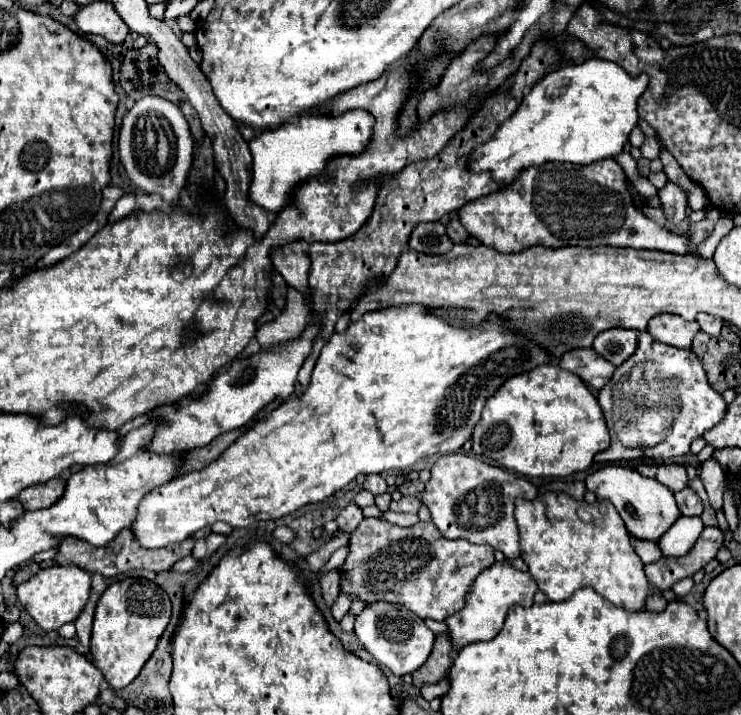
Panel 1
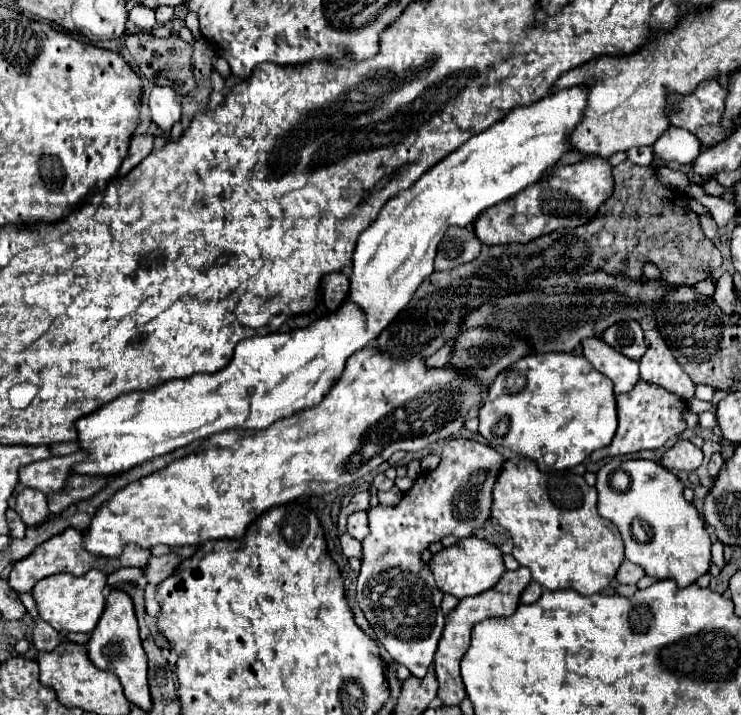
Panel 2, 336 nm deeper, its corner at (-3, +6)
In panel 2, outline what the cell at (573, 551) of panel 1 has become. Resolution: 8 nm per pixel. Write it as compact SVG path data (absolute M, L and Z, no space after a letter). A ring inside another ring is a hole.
M511 458L503 462L503 468L497 476L493 488L491 518L511 532L513 538L513 556L521 566L531 570L535 582L547 590L575 590L583 596L601 592L615 578L615 570L625 560L623 540L619 530L599 516L597 512L597 490L589 486L583 476L573 474L571 470L539 470L535 462L527 458Z

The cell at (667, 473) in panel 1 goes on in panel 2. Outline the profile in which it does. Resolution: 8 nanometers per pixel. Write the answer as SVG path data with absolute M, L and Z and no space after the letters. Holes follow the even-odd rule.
M679 440L673 448L669 448L661 460L667 470L683 470L691 472L699 468L703 462L703 452L689 440Z

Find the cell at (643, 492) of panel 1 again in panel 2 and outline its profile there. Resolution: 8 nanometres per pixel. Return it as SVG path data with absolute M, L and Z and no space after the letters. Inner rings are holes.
M613 460L597 472L595 488L599 492L599 514L603 518L611 520L619 528L619 532L623 536L623 544L625 544L625 558L631 560L633 564L641 566L647 576L653 576L657 580L671 578L677 582L679 588L685 588L685 586L691 586L693 582L697 582L699 576L707 574L709 564L711 564L711 538L709 538L709 534L705 530L705 522L701 520L695 506L683 498L685 486L673 472L669 472L665 466L651 462L651 460L627 460L627 462ZM617 470L623 470L631 480L629 488L623 492L615 490L611 486L611 478Z

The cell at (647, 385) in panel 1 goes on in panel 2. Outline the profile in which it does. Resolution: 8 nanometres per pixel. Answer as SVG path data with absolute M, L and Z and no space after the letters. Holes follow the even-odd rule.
M639 382L631 392L617 396L617 414L619 414L617 434L607 448L595 450L591 454L591 460L597 462L609 456L661 448L669 438L681 434L687 428L683 420L685 410L687 410L687 402L683 402L683 398L675 398L667 394L667 390L659 390L659 386L647 386L647 382Z

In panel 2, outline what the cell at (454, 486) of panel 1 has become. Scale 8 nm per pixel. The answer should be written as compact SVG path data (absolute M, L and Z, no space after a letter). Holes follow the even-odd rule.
M455 438L443 444L441 462L435 470L423 472L413 488L403 494L397 506L375 506L367 510L369 516L369 536L363 540L363 558L361 558L361 572L357 576L357 604L363 610L365 618L369 620L371 628L377 634L377 640L385 646L391 658L397 664L403 664L415 678L423 678L427 668L433 662L433 654L437 650L437 642L445 628L445 614L441 612L443 592L433 580L429 566L423 562L423 550L427 550L433 542L439 542L445 536L465 538L471 536L475 528L483 526L483 522L491 516L491 490L495 478L503 466L503 456L495 452L491 446Z

